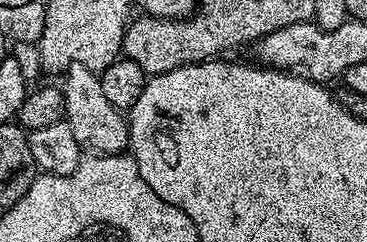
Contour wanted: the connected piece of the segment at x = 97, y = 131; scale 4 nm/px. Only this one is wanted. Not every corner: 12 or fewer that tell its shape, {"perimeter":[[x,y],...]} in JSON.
{"perimeter":[[73,64],[60,83],[64,122],[82,151],[129,150],[126,115],[100,77]]}

